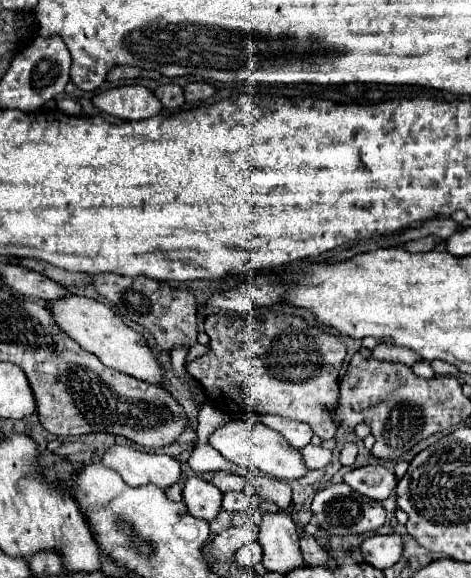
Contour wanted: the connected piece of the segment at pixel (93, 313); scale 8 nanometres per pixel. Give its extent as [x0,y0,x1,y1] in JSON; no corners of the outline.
[48,294,162,384]

